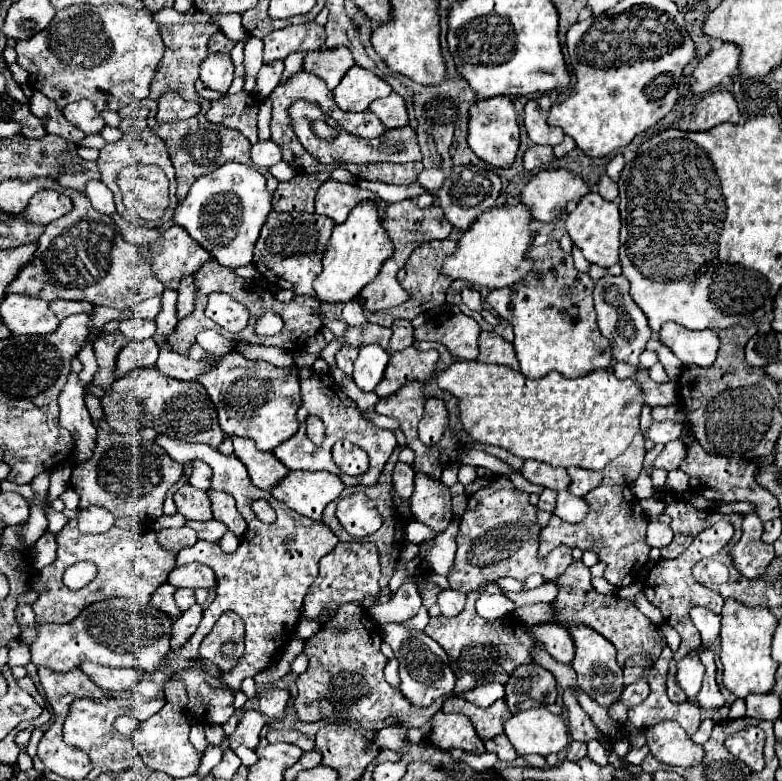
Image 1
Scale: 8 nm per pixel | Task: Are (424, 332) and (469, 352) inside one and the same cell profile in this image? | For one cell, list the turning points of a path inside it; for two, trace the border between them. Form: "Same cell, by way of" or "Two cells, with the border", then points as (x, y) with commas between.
Same cell, by way of (449, 332), (458, 351)

